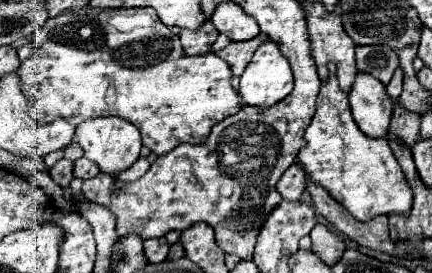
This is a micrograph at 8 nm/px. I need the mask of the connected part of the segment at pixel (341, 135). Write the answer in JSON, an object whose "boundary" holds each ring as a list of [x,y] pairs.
{"boundary":[[[330,62],[327,67],[329,77],[321,83],[315,117],[305,129],[305,147],[297,155],[299,165],[315,185],[323,187],[359,221],[367,221],[381,213],[409,213],[413,193],[401,165],[385,139],[371,139],[355,125],[349,111],[347,93],[339,89],[336,65]]]}

